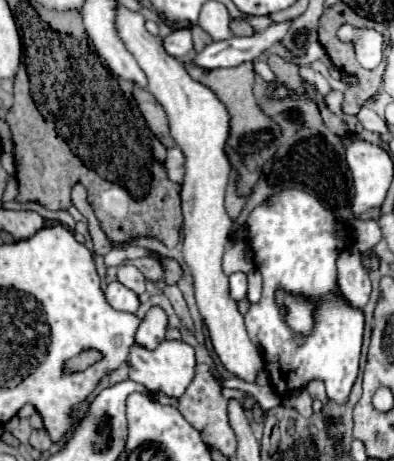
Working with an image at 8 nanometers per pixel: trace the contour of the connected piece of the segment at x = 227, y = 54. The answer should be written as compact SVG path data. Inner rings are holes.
M291 20L271 24L265 30L257 30L251 36L233 36L227 40L211 42L201 54L195 54L195 60L201 68L213 70L223 66L239 66L247 60L257 60L263 52L267 52L275 42L279 42L289 30Z

